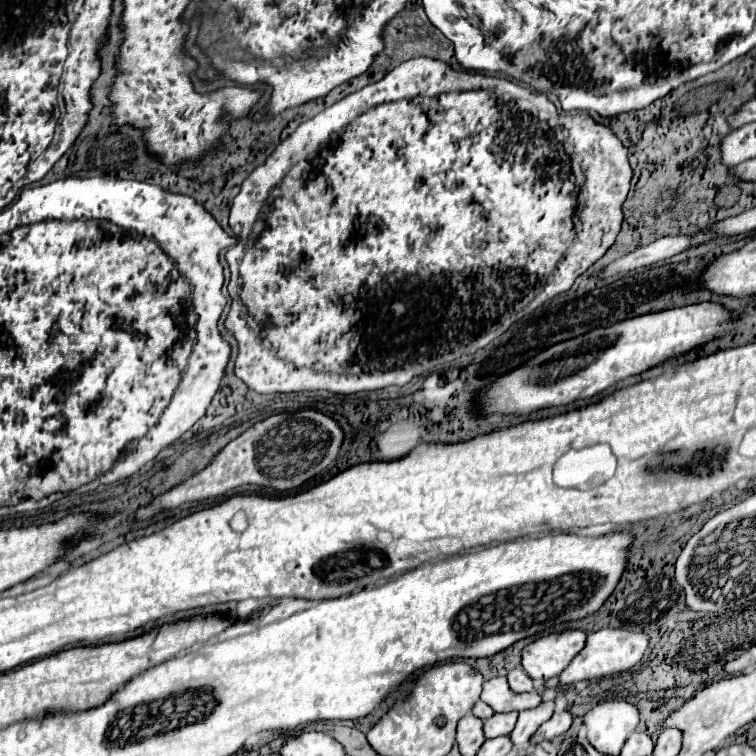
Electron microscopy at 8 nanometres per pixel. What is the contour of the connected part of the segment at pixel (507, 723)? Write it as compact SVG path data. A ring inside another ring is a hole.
M504 712L504 714L494 714L492 718L484 720L484 736L486 738L496 738L496 736L508 736L514 730L518 712Z

